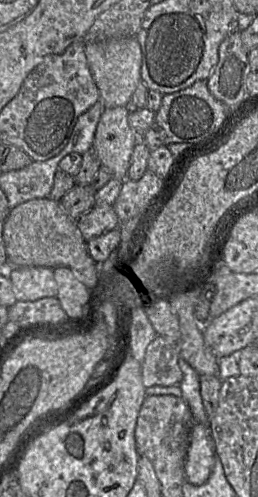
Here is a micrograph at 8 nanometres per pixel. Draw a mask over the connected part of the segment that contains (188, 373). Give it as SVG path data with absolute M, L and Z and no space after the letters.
M181 357L178 360L178 364L183 373L183 379L179 384L182 390L182 398L191 410L193 422L209 425L209 417L200 394L200 375Z

